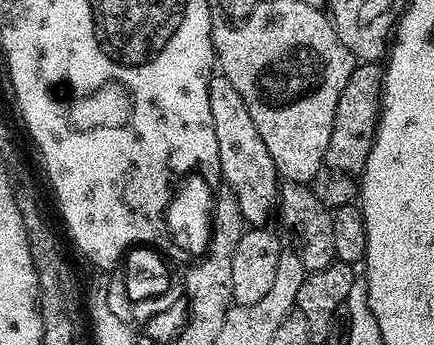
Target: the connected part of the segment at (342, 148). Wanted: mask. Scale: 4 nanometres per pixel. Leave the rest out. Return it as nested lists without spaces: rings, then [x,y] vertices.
[[[375,63],[356,64],[355,70],[349,75],[349,83],[345,83],[345,91],[341,91],[341,99],[337,99],[337,111],[333,115],[333,135],[329,135],[329,147],[325,151],[324,166],[332,169],[335,175],[359,175],[371,150],[375,136],[375,127],[381,108],[381,90],[383,88],[383,69]]]

